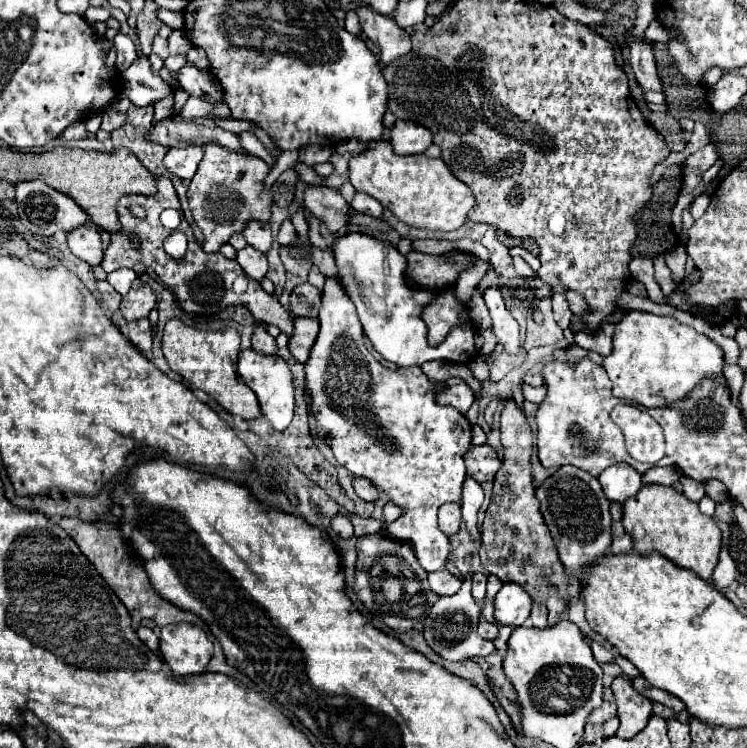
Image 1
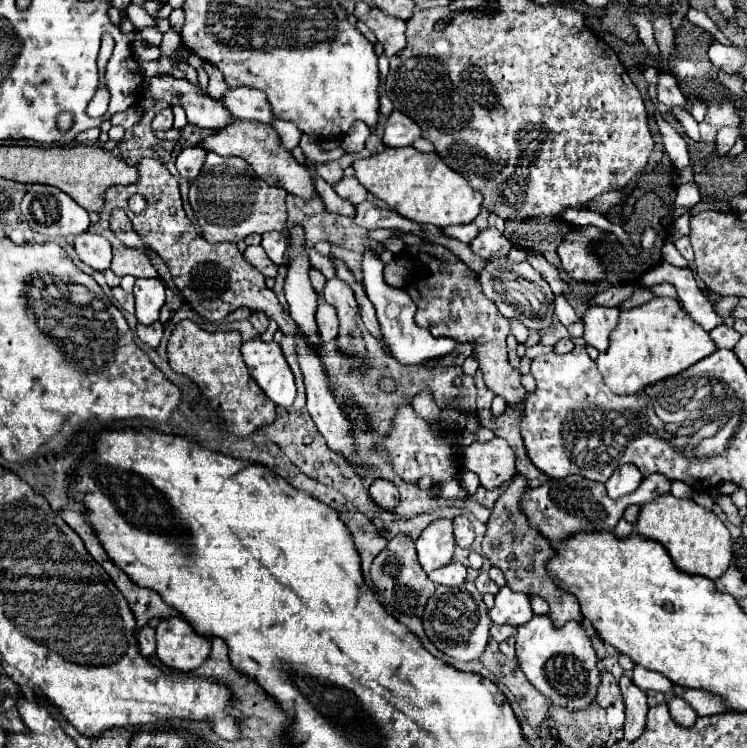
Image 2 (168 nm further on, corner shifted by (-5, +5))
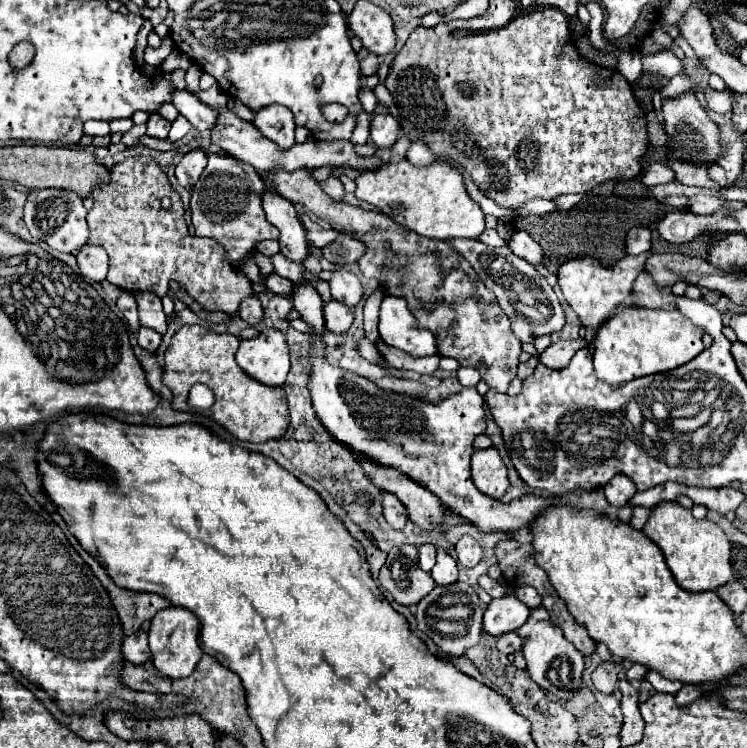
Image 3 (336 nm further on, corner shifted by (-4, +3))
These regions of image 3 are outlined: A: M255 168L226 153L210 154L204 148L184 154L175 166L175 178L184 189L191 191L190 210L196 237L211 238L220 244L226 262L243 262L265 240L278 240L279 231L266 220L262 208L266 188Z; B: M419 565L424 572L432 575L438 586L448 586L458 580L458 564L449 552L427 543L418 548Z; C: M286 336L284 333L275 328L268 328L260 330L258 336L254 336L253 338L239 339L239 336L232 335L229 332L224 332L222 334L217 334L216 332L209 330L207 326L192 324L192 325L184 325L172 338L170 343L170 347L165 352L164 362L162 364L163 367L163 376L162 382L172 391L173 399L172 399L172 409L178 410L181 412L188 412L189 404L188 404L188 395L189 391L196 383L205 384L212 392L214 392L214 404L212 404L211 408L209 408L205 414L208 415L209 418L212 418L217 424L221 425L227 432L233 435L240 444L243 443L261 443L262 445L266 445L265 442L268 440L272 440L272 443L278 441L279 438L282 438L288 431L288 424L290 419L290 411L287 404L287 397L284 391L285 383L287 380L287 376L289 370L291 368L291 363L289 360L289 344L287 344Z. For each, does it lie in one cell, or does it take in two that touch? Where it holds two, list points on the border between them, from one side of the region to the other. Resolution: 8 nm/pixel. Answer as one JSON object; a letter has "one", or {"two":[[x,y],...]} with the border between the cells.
{"A":{"two":[[207,154],[204,169],[189,189]]},"B":{"two":[[437,548],[435,563],[430,572]]},"C":{"two":[[239,339],[234,354],[235,362],[247,374],[265,385],[283,387]]}}

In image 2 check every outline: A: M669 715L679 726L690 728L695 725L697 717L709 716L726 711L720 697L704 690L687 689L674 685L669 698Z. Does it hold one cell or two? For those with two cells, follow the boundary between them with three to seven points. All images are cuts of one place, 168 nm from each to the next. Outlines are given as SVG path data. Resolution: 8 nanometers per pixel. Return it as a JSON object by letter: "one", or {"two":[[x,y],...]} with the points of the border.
{"A":{"two":[[670,696],[680,697],[697,716]]}}

